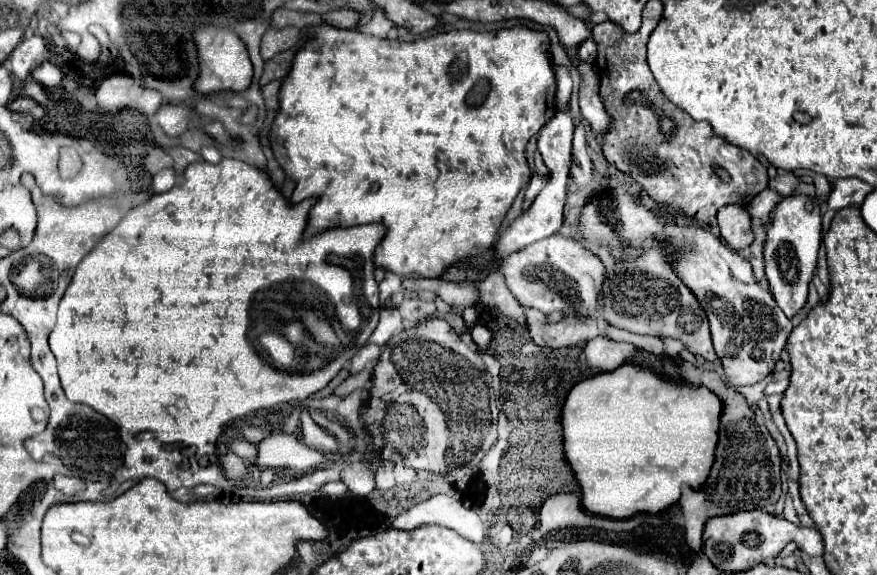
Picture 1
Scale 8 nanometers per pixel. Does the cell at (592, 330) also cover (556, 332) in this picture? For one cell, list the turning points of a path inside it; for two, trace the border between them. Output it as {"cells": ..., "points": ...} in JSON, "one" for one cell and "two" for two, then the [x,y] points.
{"cells":"one","points":[[574,337]]}

